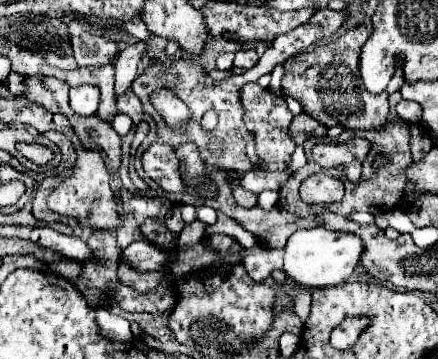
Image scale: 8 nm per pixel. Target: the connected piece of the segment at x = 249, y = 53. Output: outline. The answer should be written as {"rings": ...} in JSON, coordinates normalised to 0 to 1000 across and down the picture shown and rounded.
{"rings":[[[555,134],[555,139],[546,139],[546,145],[537,150],[532,184],[555,189],[555,195],[568,195],[568,189],[578,189],[578,184],[587,178],[587,167],[591,167],[591,150],[587,150],[578,134]]]}

